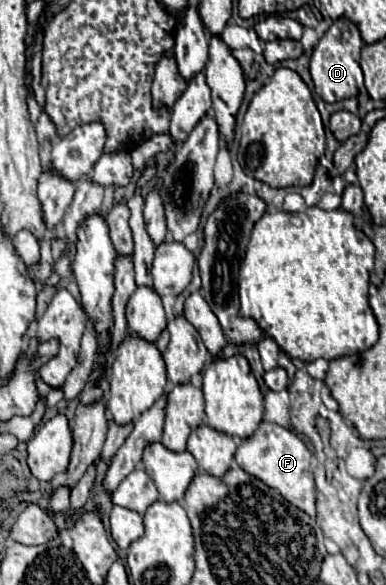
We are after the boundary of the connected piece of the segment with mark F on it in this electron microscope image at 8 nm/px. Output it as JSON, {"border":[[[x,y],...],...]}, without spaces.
{"border":[[[262,421],[256,433],[244,439],[236,451],[236,463],[246,473],[258,477],[268,487],[276,489],[290,505],[302,509],[310,517],[316,517],[316,495],[314,495],[314,475],[310,467],[310,457],[312,455],[308,447],[296,433],[268,421]]]}

